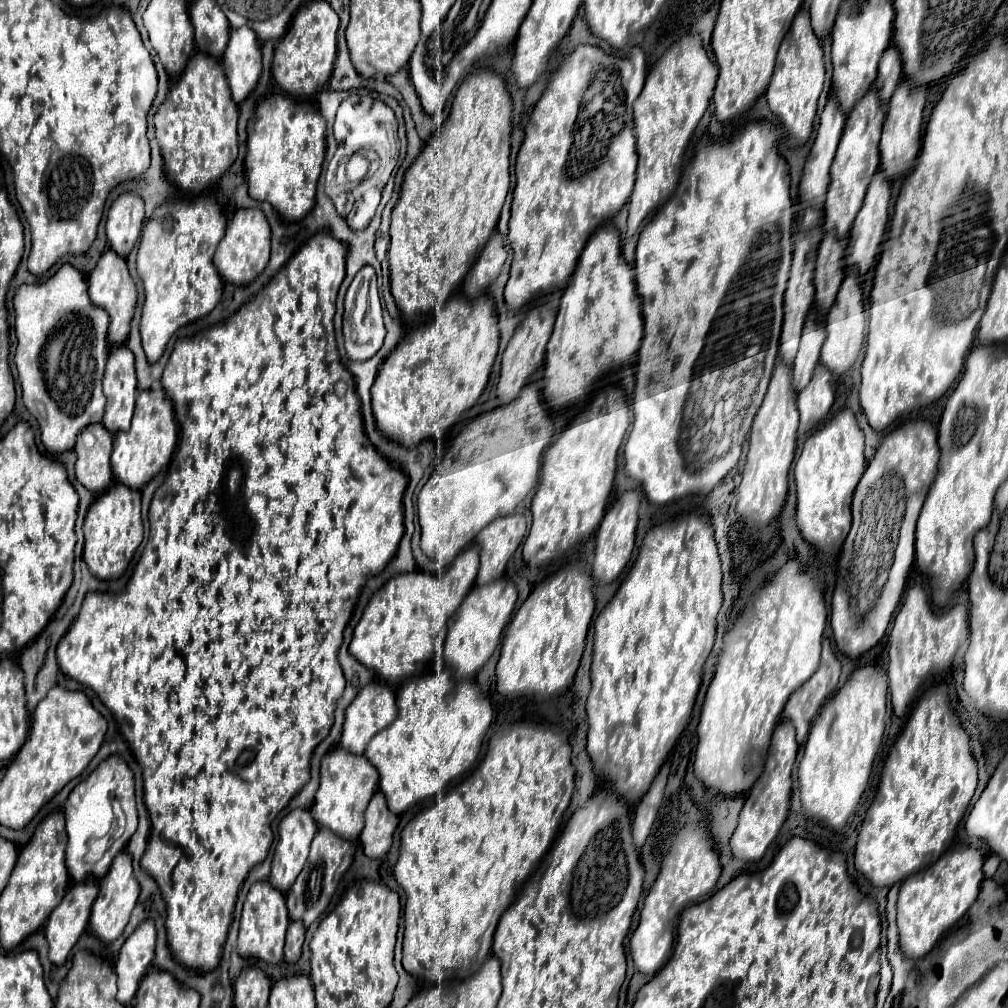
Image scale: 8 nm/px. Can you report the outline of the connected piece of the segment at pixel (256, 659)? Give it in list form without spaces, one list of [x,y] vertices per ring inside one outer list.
[[[318,231],[284,263],[280,271],[286,273],[286,279],[282,279],[280,285],[270,291],[280,277],[272,279],[268,287],[258,291],[252,301],[244,303],[234,315],[214,327],[214,331],[208,329],[176,341],[162,375],[162,387],[172,399],[176,419],[180,421],[180,445],[176,457],[172,457],[166,481],[152,497],[148,513],[150,539],[128,585],[114,595],[98,591],[88,593],[78,617],[56,647],[58,669],[66,677],[96,691],[102,703],[114,713],[120,733],[130,743],[142,767],[144,803],[152,823],[142,869],[156,879],[166,901],[168,947],[174,959],[196,971],[216,969],[232,923],[238,889],[248,871],[264,861],[272,845],[272,819],[276,819],[276,815],[310,779],[312,751],[328,737],[334,723],[336,699],[346,685],[336,657],[344,627],[366,577],[378,575],[388,565],[404,535],[402,497],[408,487],[408,477],[402,469],[376,453],[376,447],[368,441],[354,377],[342,367],[336,349],[332,319],[338,287],[346,273],[348,251],[348,245],[336,239],[332,231]]]

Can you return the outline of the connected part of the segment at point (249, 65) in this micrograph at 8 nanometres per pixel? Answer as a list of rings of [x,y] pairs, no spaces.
[[[240,27],[230,33],[228,47],[222,55],[222,67],[226,71],[234,101],[244,101],[246,95],[256,87],[262,71],[260,43],[252,29]]]

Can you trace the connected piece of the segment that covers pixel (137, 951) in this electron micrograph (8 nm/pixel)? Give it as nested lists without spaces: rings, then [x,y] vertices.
[[[146,919],[136,927],[136,931],[126,939],[120,949],[116,961],[116,975],[118,975],[118,995],[116,999],[122,1005],[130,1005],[136,993],[136,985],[140,977],[150,969],[154,959],[154,945],[156,945],[156,927],[152,919]]]

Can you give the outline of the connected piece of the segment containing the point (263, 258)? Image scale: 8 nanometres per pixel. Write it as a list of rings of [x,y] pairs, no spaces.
[[[238,209],[214,255],[214,265],[220,269],[220,275],[234,285],[246,285],[260,275],[270,259],[270,235],[270,225],[260,209]]]

